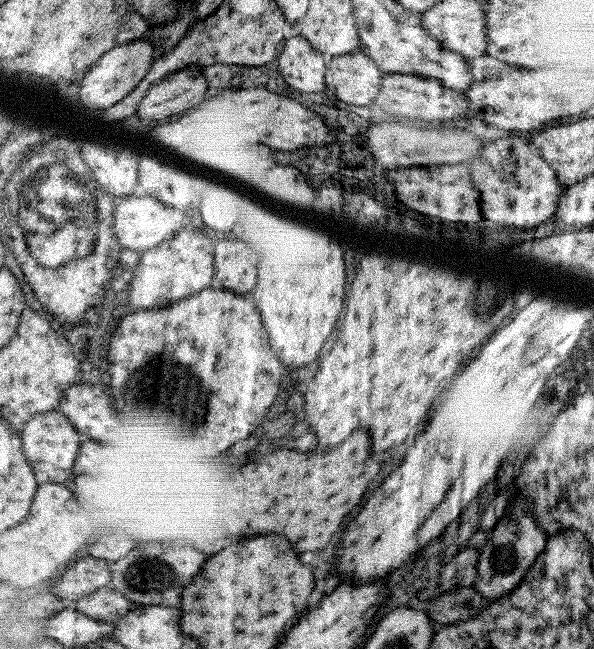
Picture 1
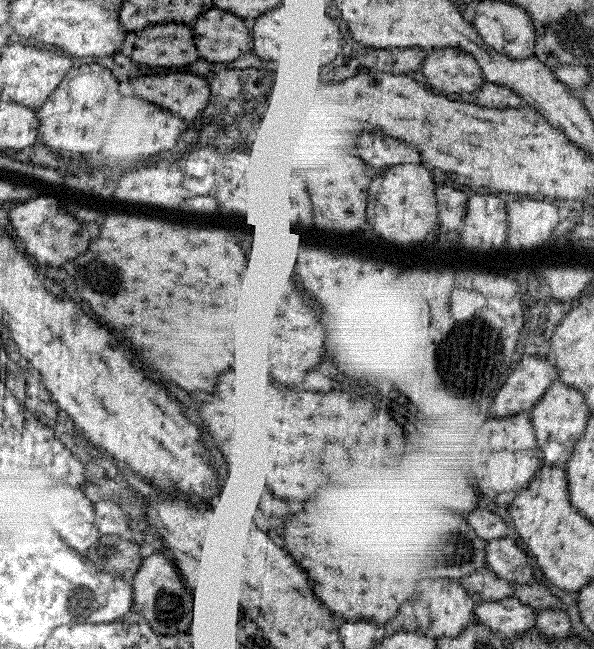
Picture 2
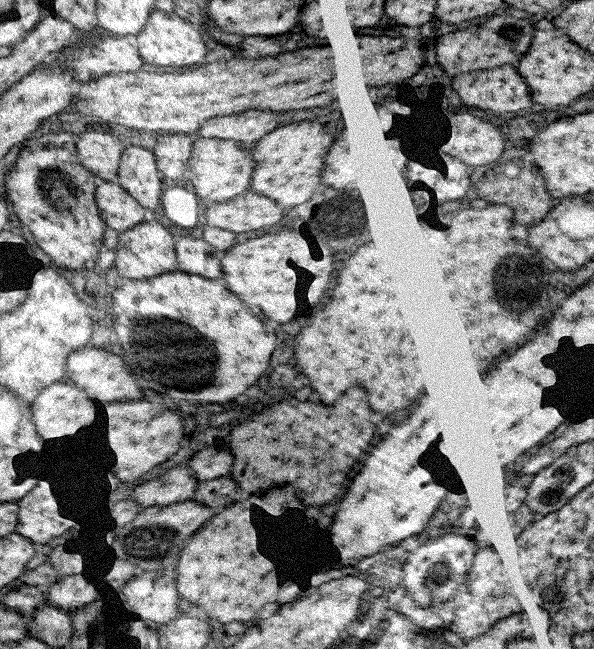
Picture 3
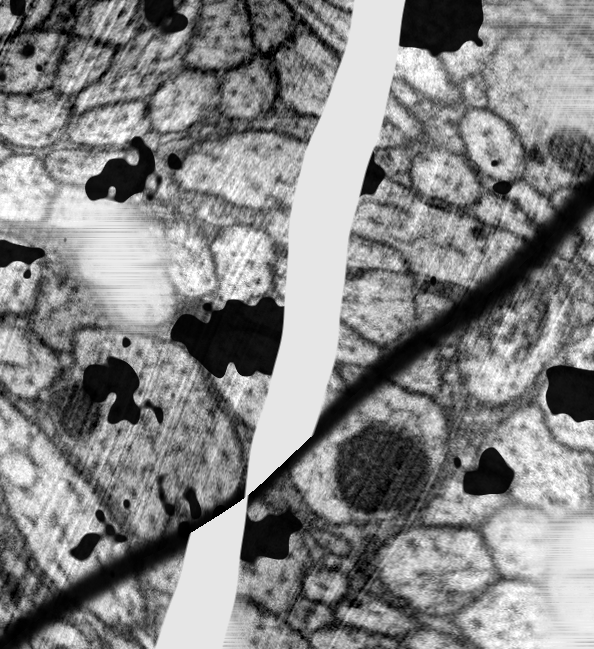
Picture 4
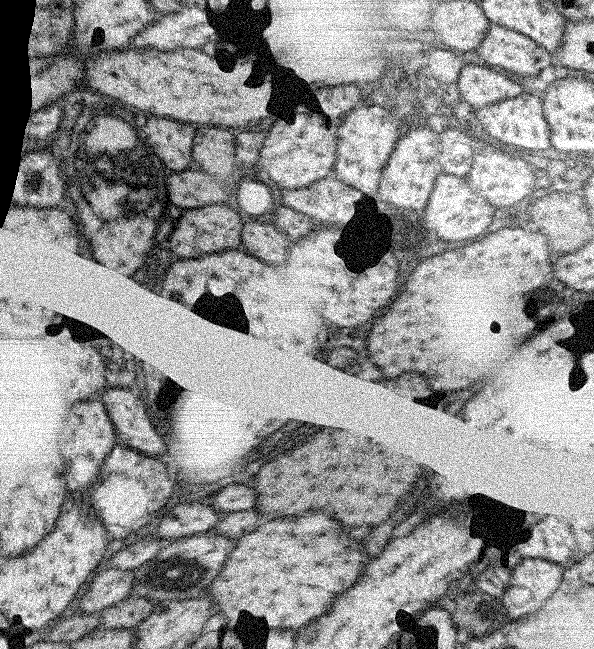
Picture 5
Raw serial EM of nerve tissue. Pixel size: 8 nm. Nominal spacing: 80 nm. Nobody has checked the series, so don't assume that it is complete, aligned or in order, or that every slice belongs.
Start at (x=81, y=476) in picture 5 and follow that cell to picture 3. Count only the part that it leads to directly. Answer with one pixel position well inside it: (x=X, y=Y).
(x=65, y=419)

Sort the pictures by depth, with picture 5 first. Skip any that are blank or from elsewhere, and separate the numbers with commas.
5, 2, 1, 4, 3

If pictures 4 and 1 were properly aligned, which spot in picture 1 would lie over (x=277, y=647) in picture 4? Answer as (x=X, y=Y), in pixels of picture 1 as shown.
(x=224, y=574)

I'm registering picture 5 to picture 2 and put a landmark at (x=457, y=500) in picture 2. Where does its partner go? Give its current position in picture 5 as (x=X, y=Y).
(x=171, y=530)

